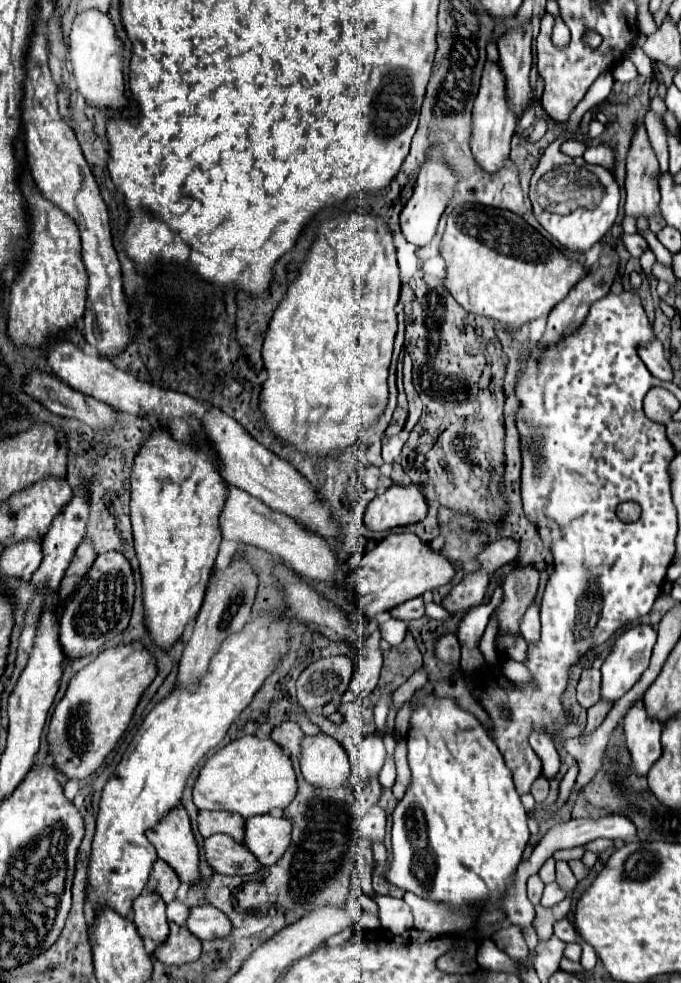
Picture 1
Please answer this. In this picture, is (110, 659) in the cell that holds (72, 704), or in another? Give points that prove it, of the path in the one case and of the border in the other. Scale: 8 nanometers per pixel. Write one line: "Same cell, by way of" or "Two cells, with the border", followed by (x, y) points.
Same cell, by way of (73, 699), (97, 680)

